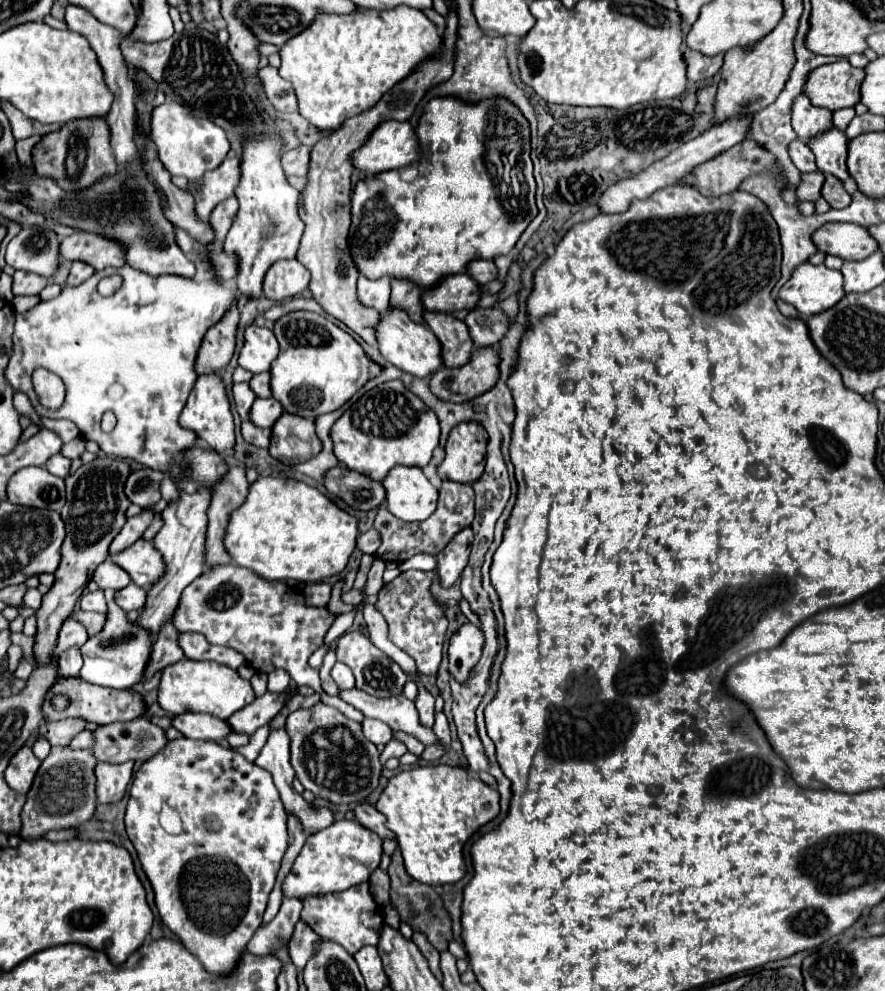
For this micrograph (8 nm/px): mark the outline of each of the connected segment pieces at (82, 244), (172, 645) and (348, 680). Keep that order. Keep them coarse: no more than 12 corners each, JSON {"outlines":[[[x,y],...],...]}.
{"outlines":[[[77,232],[61,240],[63,260],[95,270],[127,264],[123,246],[101,234]],[[173,618],[153,642],[151,660],[145,668],[149,680],[159,668],[185,658],[179,648],[179,630]],[[335,662],[331,676],[341,690],[355,688],[349,666]]]}

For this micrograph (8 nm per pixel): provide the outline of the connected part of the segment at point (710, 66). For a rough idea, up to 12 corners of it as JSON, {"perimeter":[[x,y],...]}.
{"perimeter":[[687,48],[687,78],[695,82],[715,76],[723,54],[715,58]]}

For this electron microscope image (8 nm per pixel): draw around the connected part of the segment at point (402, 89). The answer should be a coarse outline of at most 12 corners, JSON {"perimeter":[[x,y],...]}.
{"perimeter":[[443,54],[311,148],[297,260],[319,306],[375,346],[381,314],[357,302],[349,256],[351,152],[409,120],[453,72]]}

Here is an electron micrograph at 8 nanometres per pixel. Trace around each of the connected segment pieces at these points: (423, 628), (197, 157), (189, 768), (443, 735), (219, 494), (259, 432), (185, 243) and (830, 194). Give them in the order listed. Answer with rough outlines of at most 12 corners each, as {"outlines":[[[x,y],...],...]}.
{"outlines":[[[409,570],[377,594],[391,642],[437,674],[447,618]],[[177,102],[153,108],[163,166],[191,182],[229,152],[219,126]],[[171,740],[125,828],[163,924],[229,974],[287,850],[271,774]],[[435,714],[433,732],[445,746],[451,744],[449,722]],[[229,468],[207,510],[205,570],[233,564],[223,530],[247,498],[243,468]],[[245,420],[241,434],[257,448],[269,448],[271,430]],[[175,227],[177,244],[184,253],[195,240],[186,231]],[[825,176],[821,194],[831,208],[849,206],[847,190],[835,176]]]}

